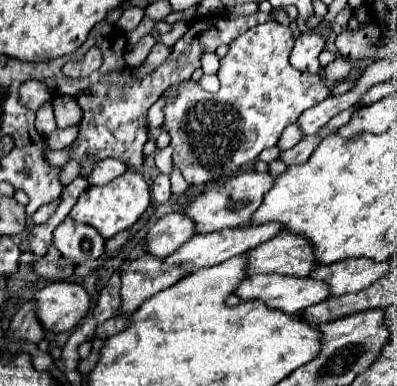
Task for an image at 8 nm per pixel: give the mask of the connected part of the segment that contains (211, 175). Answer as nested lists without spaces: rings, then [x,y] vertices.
[[[278,22],[258,24],[230,42],[226,60],[220,60],[220,70],[218,70],[220,90],[216,94],[208,94],[194,80],[184,80],[176,84],[178,94],[172,96],[162,108],[164,112],[162,126],[170,136],[170,146],[174,148],[172,154],[174,166],[182,172],[188,184],[202,186],[236,174],[244,164],[254,162],[262,150],[278,146],[284,128],[298,122],[304,110],[320,104],[324,98],[330,96],[330,88],[322,82],[320,76],[300,72],[290,66],[288,56],[292,46],[294,40],[288,26],[282,26]]]

